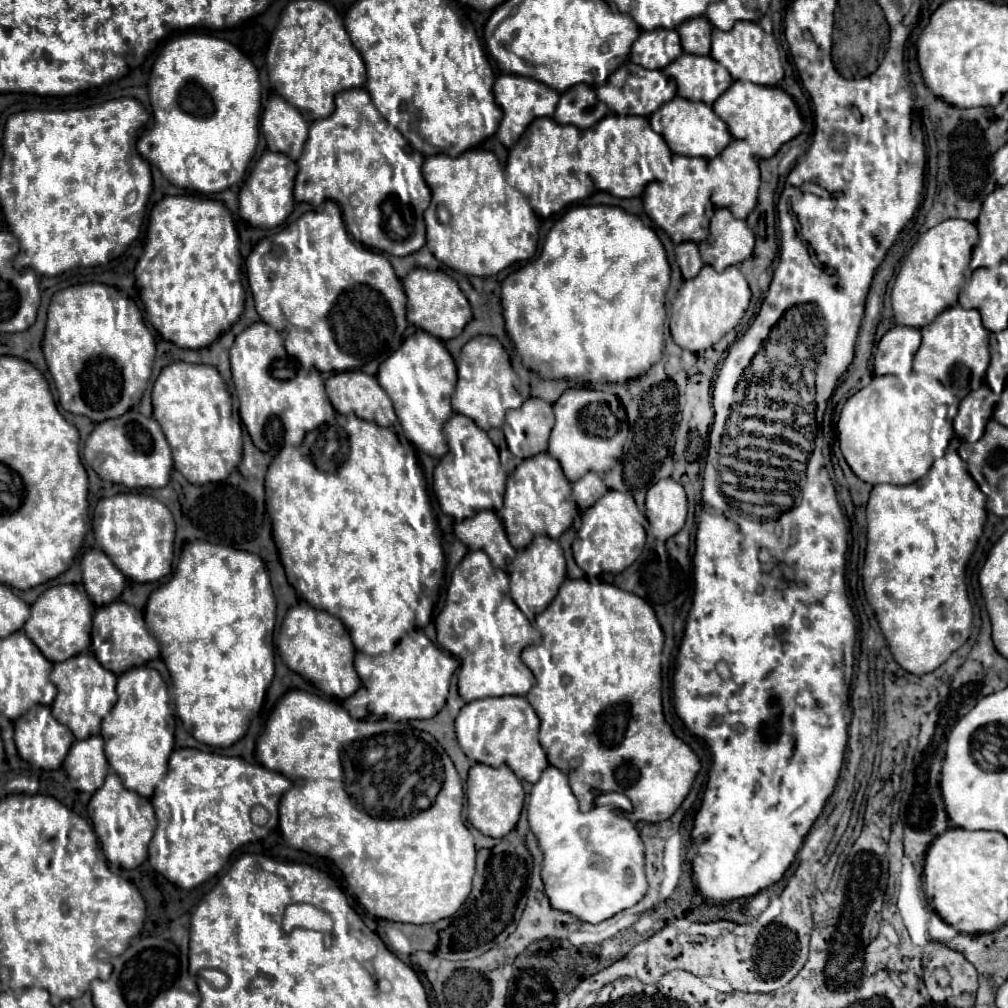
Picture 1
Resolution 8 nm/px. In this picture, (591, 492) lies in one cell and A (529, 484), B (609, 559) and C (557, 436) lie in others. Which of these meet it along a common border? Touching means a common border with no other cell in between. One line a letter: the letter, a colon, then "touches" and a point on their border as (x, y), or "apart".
A: touches (573, 496)
B: touches (596, 501)
C: touches (585, 474)

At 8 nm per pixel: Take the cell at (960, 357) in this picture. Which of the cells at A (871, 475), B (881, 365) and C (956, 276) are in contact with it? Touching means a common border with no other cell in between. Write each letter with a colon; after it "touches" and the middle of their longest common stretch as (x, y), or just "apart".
A: touches (936, 380)
B: touches (919, 344)
C: touches (938, 315)

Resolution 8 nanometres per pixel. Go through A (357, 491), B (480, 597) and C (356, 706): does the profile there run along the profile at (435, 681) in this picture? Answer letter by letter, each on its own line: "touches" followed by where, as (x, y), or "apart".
A: touches (373, 655)
B: touches (457, 661)
C: touches (368, 698)

